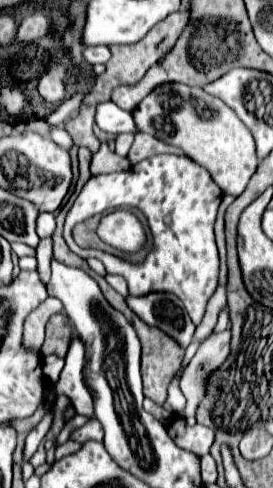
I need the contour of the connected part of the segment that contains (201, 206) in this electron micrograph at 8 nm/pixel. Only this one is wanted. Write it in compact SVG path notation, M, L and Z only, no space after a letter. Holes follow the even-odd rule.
M155 155L143 159L127 171L91 177L83 185L79 197L75 199L73 207L65 217L63 237L67 247L79 257L97 257L105 265L107 273L121 275L127 281L131 295L151 293L153 289L175 293L183 301L191 321L197 325L205 313L209 297L217 287L219 253L215 245L213 225L221 197L221 189L215 185L209 173L193 159L179 155ZM116 205L133 205L147 215L153 233L153 251L139 265L125 263L123 259L117 259L99 249L83 249L71 237L71 229L77 223L97 213L112 212Z

